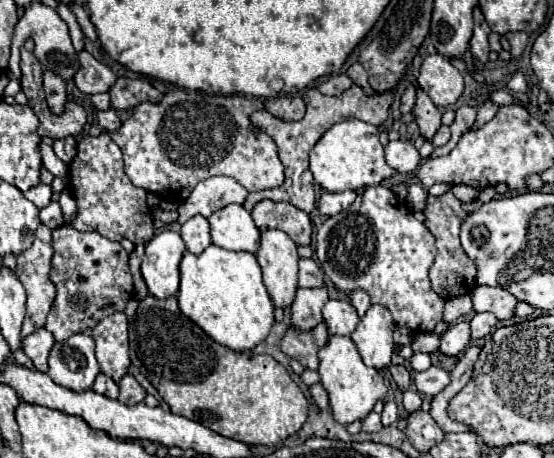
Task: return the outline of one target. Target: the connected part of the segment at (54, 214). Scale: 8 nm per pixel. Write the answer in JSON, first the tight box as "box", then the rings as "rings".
{"box":[40,202,64,228],"rings":[[[50,202],[46,208],[40,210],[40,220],[42,224],[46,224],[48,228],[60,228],[64,224],[62,220],[62,210],[58,202]]]}

